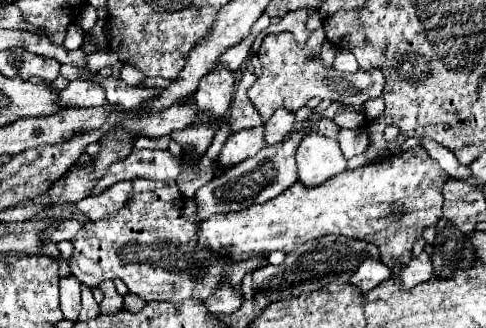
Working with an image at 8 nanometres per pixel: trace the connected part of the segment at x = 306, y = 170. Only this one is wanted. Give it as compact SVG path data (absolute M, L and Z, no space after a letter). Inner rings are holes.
M317 131L303 137L295 161L299 179L305 187L321 185L325 179L347 169L347 159L343 157L339 143L319 135Z

